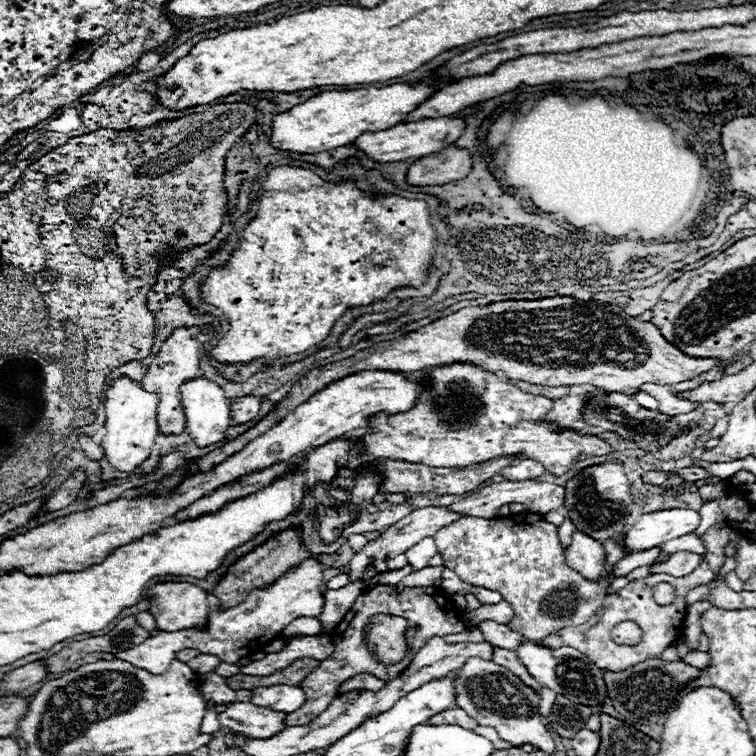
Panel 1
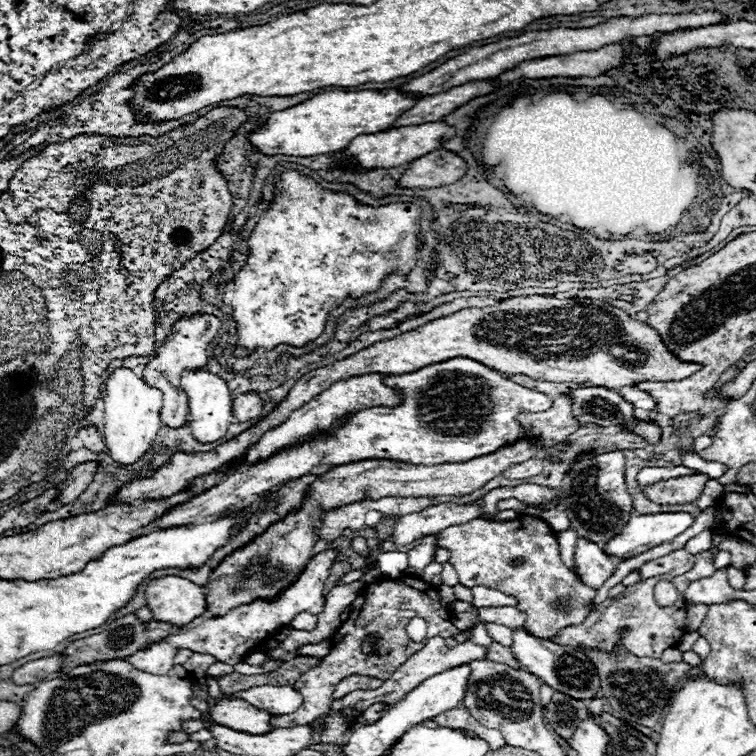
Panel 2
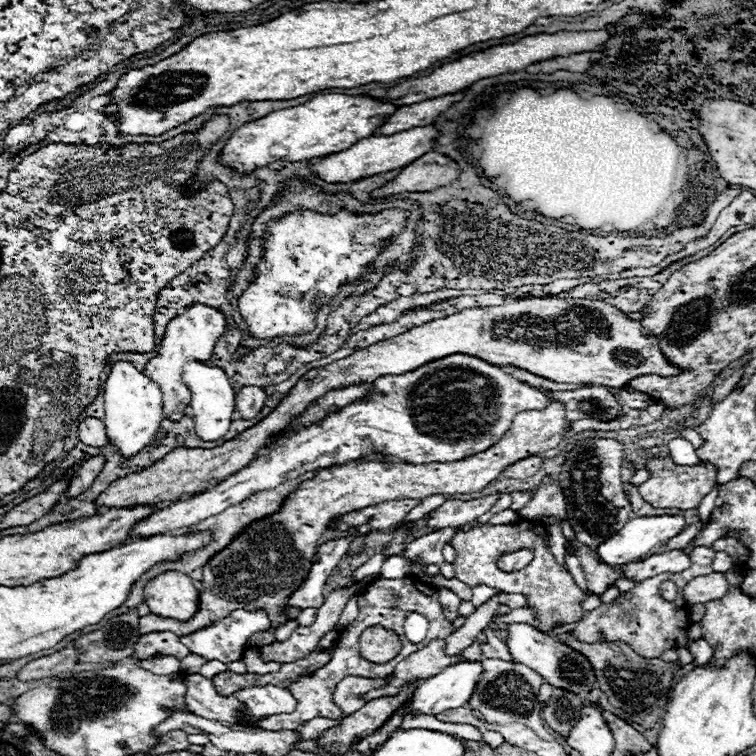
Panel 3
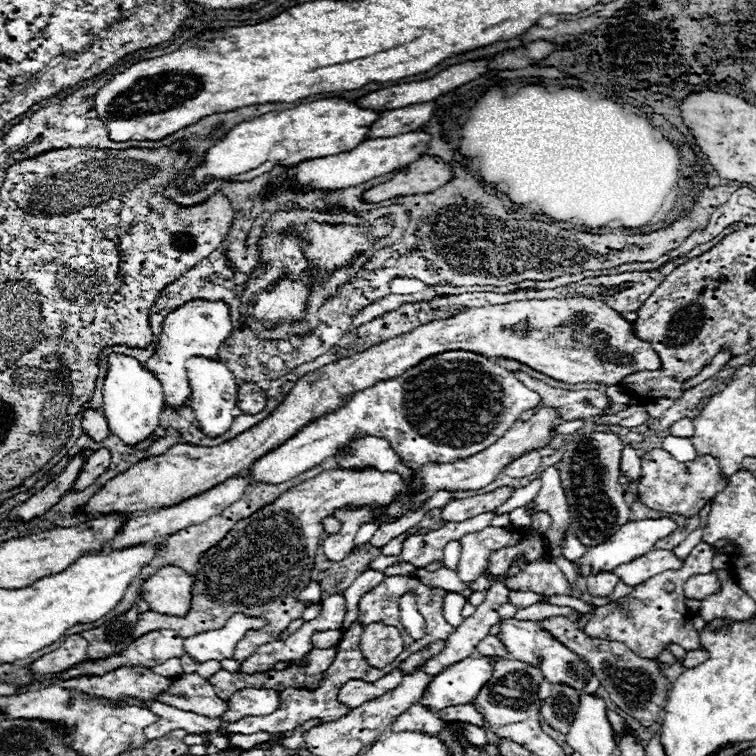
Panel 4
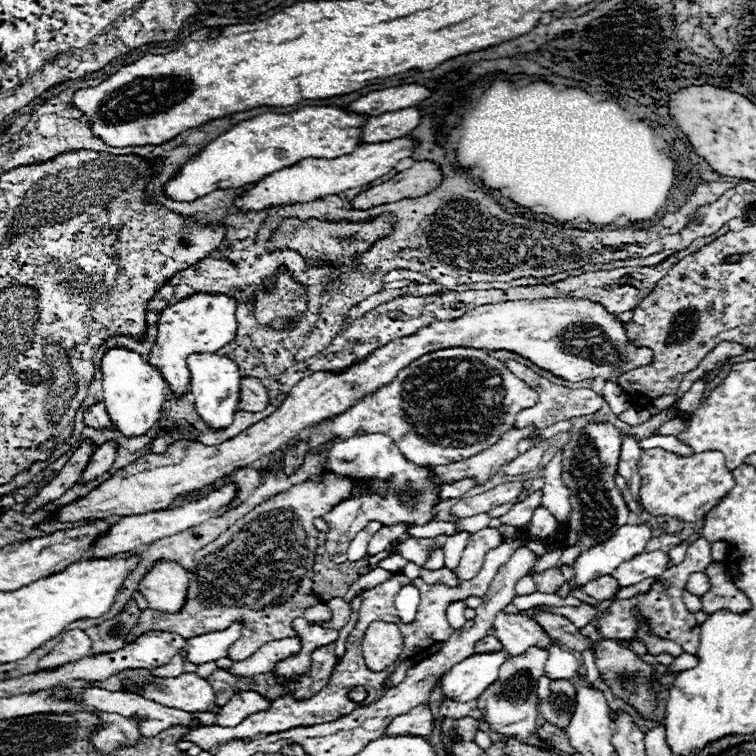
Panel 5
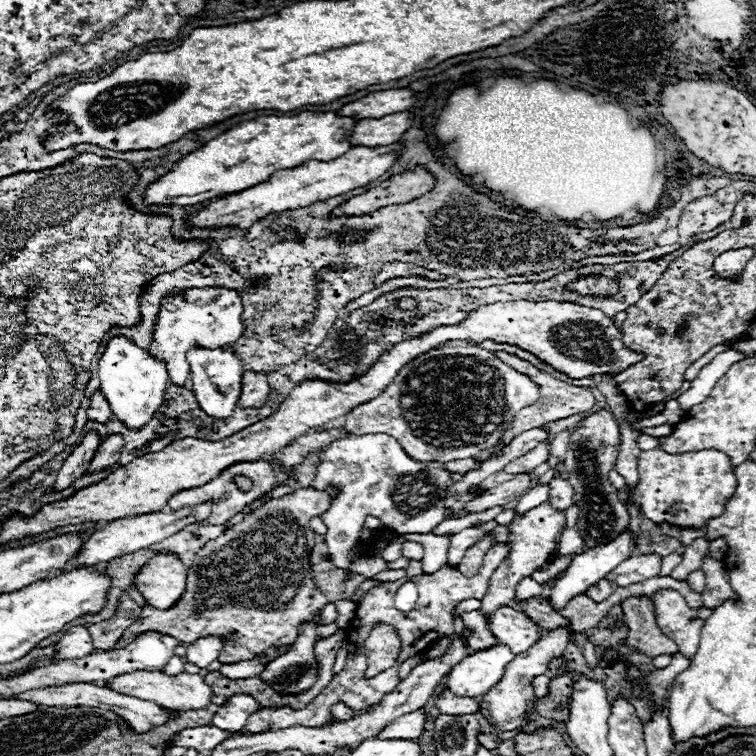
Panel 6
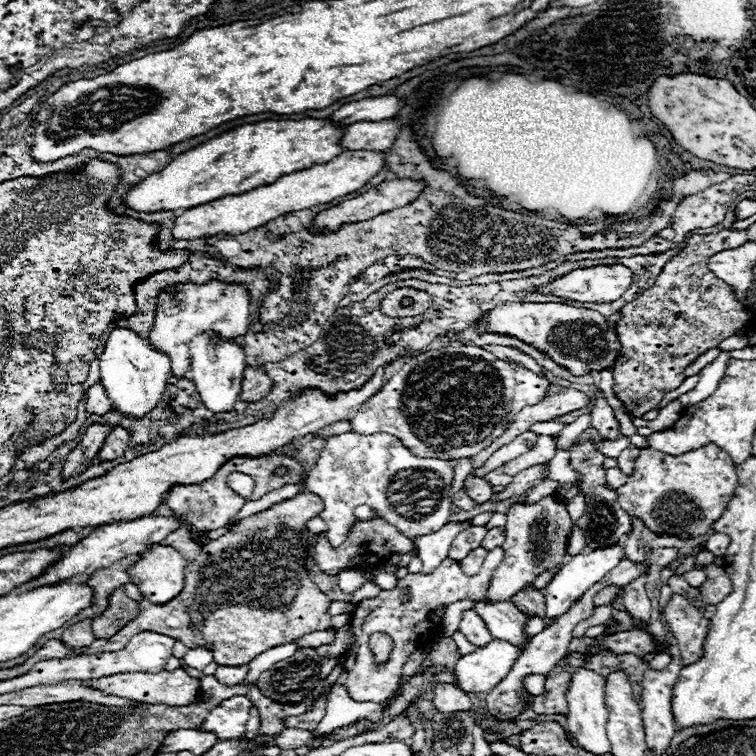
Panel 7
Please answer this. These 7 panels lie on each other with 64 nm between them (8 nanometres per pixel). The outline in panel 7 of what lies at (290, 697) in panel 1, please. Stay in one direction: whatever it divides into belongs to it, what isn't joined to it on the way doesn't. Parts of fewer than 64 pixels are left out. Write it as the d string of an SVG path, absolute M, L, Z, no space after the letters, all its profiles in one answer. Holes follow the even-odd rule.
M232 696L216 706L202 724L204 730L212 730L220 736L220 740L240 738L246 732L246 722L250 716L252 702L246 696Z

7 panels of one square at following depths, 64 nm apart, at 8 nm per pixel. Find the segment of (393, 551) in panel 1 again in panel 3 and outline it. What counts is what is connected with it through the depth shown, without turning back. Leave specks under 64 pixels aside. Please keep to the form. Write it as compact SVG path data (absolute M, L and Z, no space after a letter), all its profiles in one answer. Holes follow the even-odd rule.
M492 494L492 496L478 498L478 500L468 500L468 502L446 500L442 506L438 506L436 510L432 510L428 514L426 526L434 528L434 530L442 530L448 526L468 524L468 522L476 520L478 516L482 516L484 512L488 512L498 498L500 498L500 494Z

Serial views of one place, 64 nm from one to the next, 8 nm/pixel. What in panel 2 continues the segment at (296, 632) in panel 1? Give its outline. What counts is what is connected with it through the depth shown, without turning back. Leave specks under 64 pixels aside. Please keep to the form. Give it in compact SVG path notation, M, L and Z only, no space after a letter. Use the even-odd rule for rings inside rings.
M300 612L300 616L296 616L292 620L292 624L288 624L292 630L308 630L312 632L316 628L316 616L308 614L308 612Z

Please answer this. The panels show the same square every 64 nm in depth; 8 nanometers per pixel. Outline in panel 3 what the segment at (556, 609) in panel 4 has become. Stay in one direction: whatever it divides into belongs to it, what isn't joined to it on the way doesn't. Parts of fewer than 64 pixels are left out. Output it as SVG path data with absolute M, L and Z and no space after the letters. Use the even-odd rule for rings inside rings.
M516 608L516 610L512 610L512 612L508 612L508 614L494 614L494 618L492 618L492 622L496 622L496 624L530 624L532 622L532 616L534 616L534 612L530 610L530 608Z

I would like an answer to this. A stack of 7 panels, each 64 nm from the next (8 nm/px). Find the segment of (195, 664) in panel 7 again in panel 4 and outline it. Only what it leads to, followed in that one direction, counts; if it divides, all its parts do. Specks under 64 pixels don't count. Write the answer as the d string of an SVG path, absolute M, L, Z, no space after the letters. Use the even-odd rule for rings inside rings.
M236 612L226 620L222 628L184 638L184 646L186 652L198 662L226 660L234 656L236 644L244 638L248 630L258 630L262 626L266 626L264 618L252 618L252 616L244 616L242 612Z

